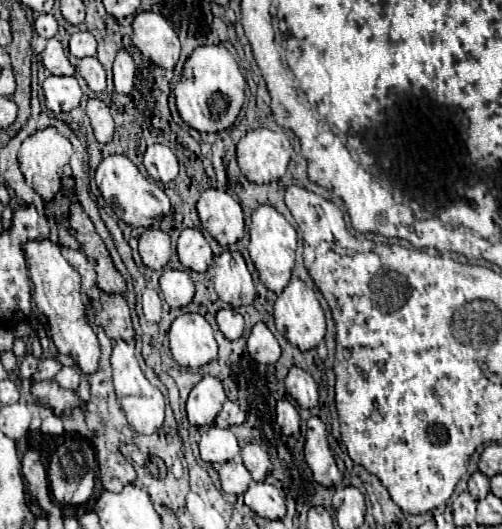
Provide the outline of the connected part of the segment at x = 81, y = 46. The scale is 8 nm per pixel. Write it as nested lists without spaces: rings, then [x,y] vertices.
[[[77,31],[71,35],[71,41],[69,41],[71,55],[83,59],[87,55],[95,55],[95,49],[97,49],[97,41],[89,31]]]

